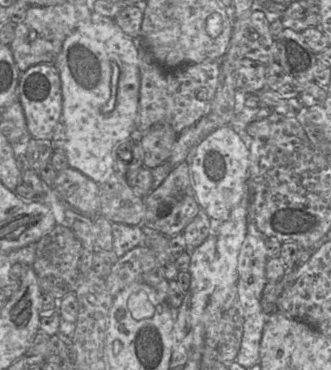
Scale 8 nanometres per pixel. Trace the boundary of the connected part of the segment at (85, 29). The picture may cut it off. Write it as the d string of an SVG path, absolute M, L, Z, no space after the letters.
M97 18L76 27L54 63L62 87L68 165L98 184L114 171L117 146L137 128L139 56L138 39L126 35L113 19Z

